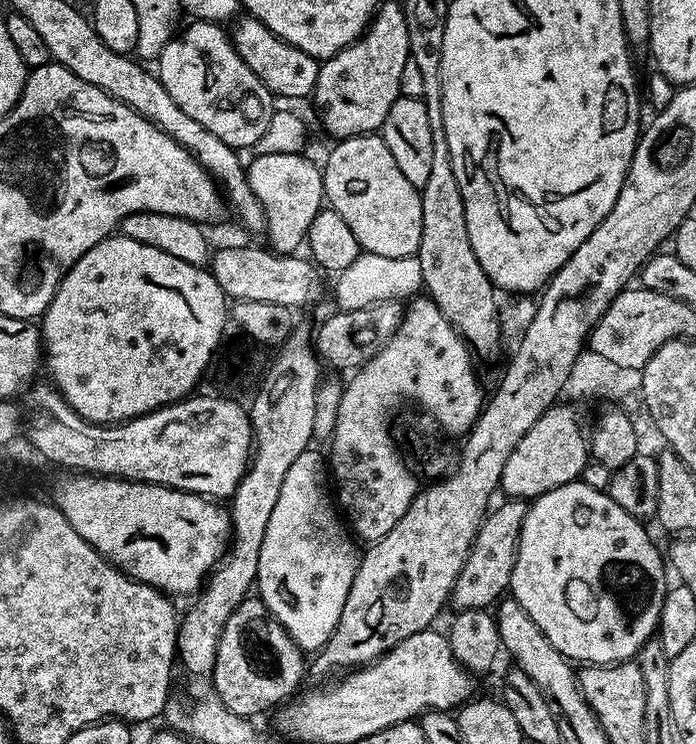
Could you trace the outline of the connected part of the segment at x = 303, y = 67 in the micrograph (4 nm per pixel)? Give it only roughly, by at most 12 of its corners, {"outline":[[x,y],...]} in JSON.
{"outline":[[245,15],[230,32],[277,97],[311,97],[321,61]]}

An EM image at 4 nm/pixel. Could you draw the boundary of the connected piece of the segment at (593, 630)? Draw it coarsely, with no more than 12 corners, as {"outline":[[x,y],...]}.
{"outline":[[581,479],[528,504],[510,596],[569,661],[657,635],[670,572]]}

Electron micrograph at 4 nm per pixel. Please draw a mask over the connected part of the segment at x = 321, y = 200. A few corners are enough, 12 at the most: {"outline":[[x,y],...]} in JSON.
{"outline":[[307,155],[246,164],[271,251],[296,254],[325,207]]}

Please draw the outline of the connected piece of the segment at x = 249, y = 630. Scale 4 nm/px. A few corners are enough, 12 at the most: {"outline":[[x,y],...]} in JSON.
{"outline":[[259,598],[226,618],[210,681],[245,718],[297,691],[305,653]]}

